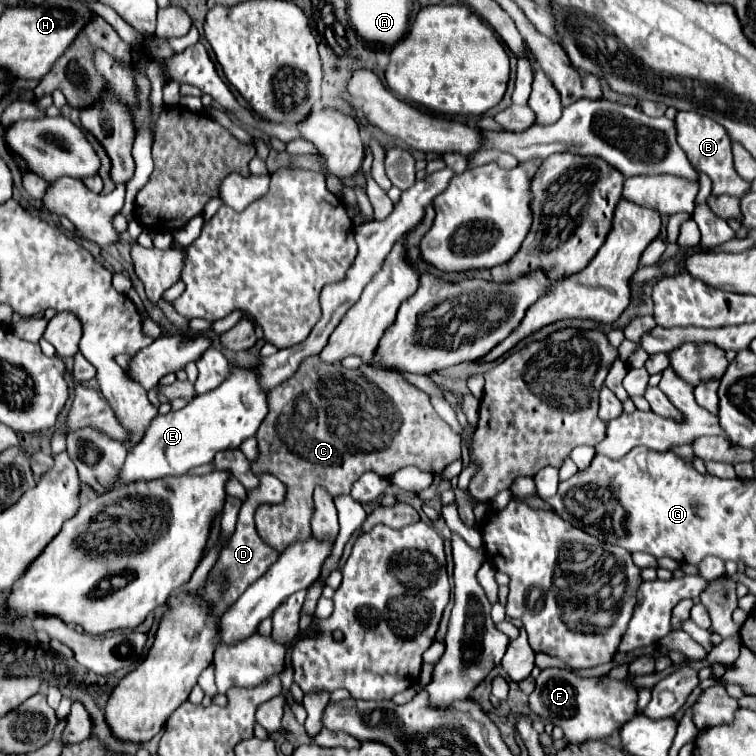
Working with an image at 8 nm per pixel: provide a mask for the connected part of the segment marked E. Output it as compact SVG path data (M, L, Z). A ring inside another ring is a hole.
M232 367L230 377L206 395L192 399L186 407L154 417L144 437L128 451L118 481L150 481L168 475L184 475L192 467L210 463L218 451L238 449L244 439L254 437L266 415L266 391L260 389L254 369Z

